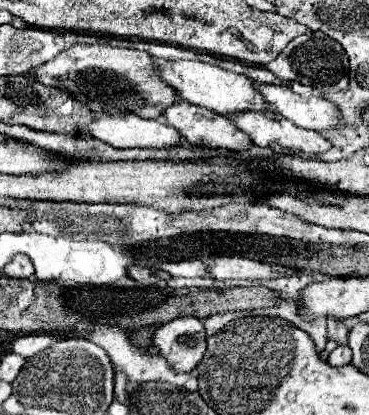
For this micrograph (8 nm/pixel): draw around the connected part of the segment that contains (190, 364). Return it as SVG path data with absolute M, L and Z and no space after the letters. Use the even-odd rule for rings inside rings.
M175 318L153 334L153 346L175 372L191 372L205 354L205 328L199 318Z

